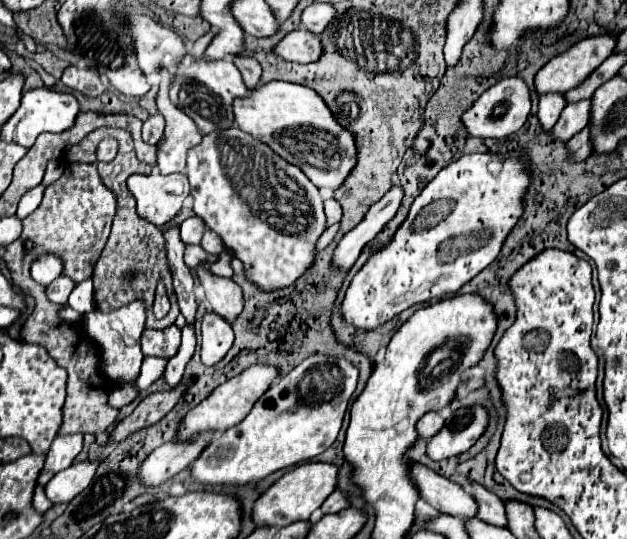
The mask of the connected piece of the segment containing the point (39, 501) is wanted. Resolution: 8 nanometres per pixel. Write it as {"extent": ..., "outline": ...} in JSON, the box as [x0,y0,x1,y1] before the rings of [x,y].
{"extent":[34,485,52,513],"outline":[[[38,485],[36,487],[36,493],[34,493],[34,509],[40,511],[40,513],[46,513],[48,509],[52,509],[52,501],[46,499],[42,485]]]}

